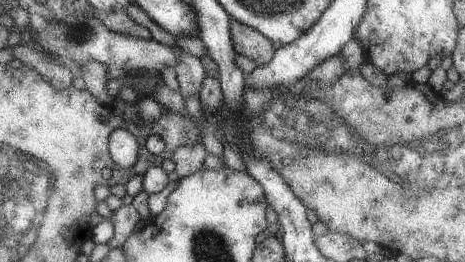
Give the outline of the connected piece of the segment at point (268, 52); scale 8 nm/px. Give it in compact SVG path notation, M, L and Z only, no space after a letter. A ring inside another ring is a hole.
M232 19L230 22L230 35L233 50L237 54L249 57L257 66L269 63L276 53L273 42L263 33L257 32L239 21Z

